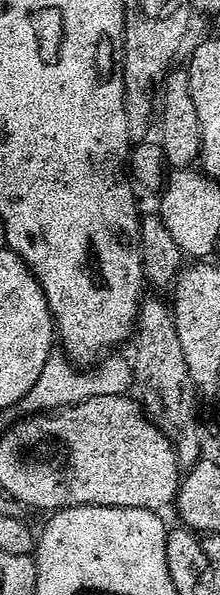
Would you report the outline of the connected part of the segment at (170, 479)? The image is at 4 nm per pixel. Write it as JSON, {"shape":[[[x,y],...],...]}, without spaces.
{"shape":[[[110,394],[97,396],[76,406],[68,406],[47,422],[51,429],[51,443],[45,450],[49,457],[49,470],[37,480],[19,476],[19,494],[25,494],[24,507],[40,506],[46,512],[54,512],[68,506],[136,506],[142,510],[158,511],[172,501],[179,492],[181,467],[171,442],[147,417],[142,405],[131,396]]]}

